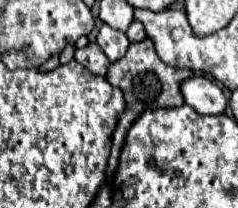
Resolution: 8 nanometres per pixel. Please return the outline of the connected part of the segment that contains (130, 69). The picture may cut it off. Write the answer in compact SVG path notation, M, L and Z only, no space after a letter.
M144 39L142 43L132 43L128 47L126 55L110 65L106 79L110 81L110 85L118 87L124 93L126 109L120 115L116 131L112 135L112 153L110 153L110 159L108 159L108 167L118 165L118 157L120 157L120 149L122 149L122 143L126 139L126 133L128 133L130 125L134 123L134 119L138 119L138 115L142 115L142 111L158 109L158 107L180 107L180 105L184 105L180 83L184 79L192 77L192 75L194 73L190 69L178 69L178 67L166 65L158 57L158 53L154 51L154 43L150 43L150 39Z

